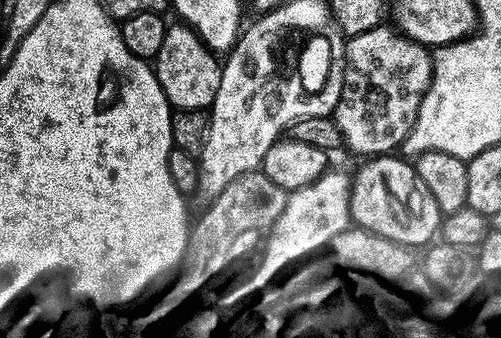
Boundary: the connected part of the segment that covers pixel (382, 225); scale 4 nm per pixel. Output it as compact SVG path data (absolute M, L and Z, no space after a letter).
M396 154L374 156L361 164L364 165L352 176L351 223L399 244L406 244L413 250L433 243L440 231L442 213L426 182L418 178L415 167Z

